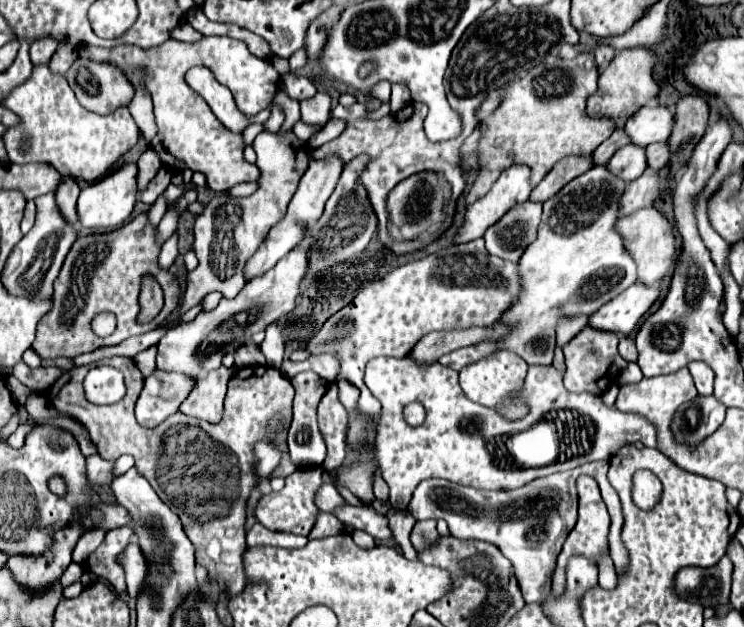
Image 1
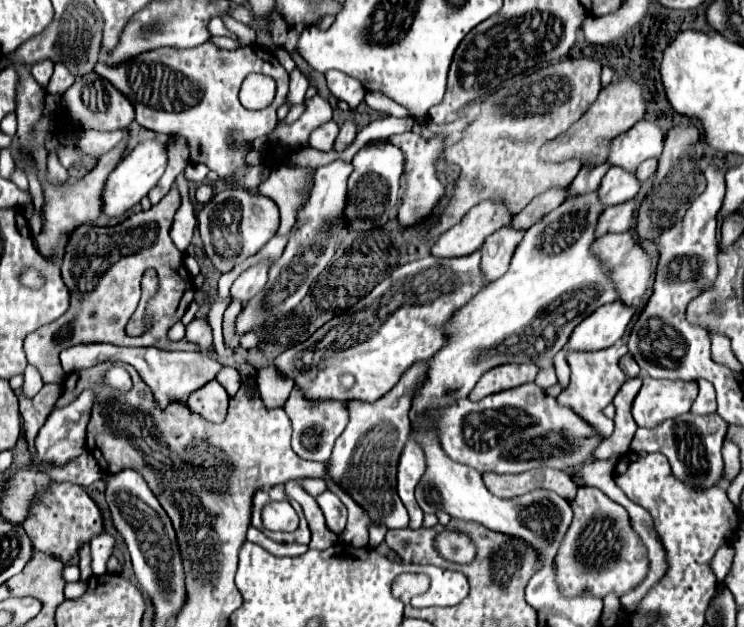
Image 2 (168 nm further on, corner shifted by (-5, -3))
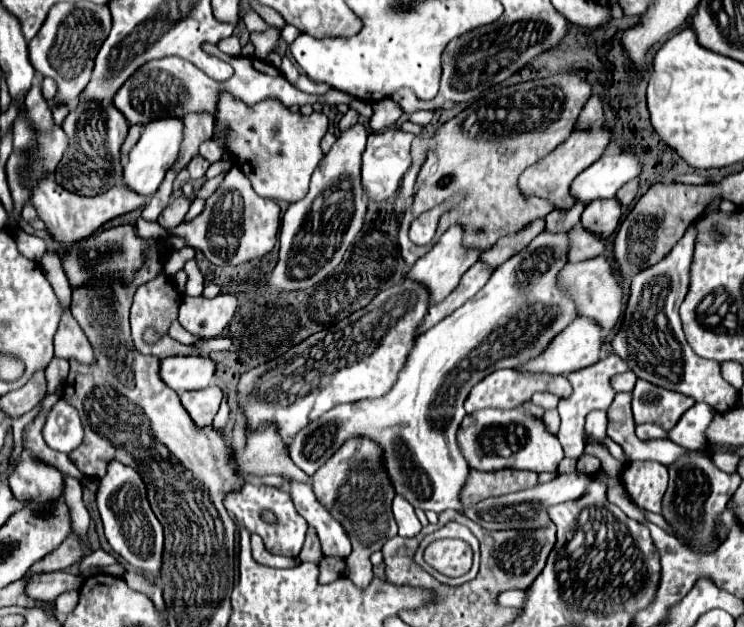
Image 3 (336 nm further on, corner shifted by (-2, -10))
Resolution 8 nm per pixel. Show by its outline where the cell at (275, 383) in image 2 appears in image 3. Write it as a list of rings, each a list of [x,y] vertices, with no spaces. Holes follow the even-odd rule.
[[[263,427],[263,431],[249,435],[247,447],[235,459],[235,465],[239,477],[255,473],[255,475],[284,476],[303,483],[309,479],[309,476],[293,463],[291,457],[283,455],[283,443],[279,443],[275,427],[271,429]]]

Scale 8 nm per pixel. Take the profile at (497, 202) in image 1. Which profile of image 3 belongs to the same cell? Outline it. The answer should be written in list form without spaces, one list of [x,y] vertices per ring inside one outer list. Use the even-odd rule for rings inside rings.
[[[449,227],[441,235],[441,239],[433,245],[433,249],[429,253],[425,253],[421,259],[417,259],[417,263],[407,273],[407,279],[423,285],[429,291],[431,305],[443,301],[459,285],[459,279],[471,267],[471,263],[475,263],[479,259],[477,255],[481,251],[477,251],[477,249],[465,249],[463,243],[461,243],[461,237],[463,237],[463,229],[461,227]]]

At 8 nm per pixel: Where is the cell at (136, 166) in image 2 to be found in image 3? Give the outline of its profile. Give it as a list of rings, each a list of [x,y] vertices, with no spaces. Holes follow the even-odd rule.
[[[165,117],[165,119],[149,121],[143,127],[141,139],[131,149],[131,153],[129,153],[129,157],[127,157],[125,165],[123,165],[123,169],[125,169],[123,171],[123,183],[127,187],[131,187],[133,191],[151,197],[159,189],[165,173],[175,163],[181,139],[183,139],[183,119],[179,119],[179,117]]]

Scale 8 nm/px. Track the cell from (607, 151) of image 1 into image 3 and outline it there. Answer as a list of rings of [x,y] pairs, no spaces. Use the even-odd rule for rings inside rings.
[[[575,205],[571,209],[567,209],[567,211],[551,211],[545,217],[545,231],[567,233],[567,231],[571,231],[579,223],[581,213],[583,213],[583,209],[575,207]]]

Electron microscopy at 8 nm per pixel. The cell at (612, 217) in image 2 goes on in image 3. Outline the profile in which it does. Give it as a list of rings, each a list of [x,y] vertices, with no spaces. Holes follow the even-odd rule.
[[[581,225],[571,229],[567,263],[577,263],[577,261],[591,259],[591,257],[599,257],[599,255],[603,255],[603,251],[605,251],[605,241],[599,241],[599,237],[591,235]]]

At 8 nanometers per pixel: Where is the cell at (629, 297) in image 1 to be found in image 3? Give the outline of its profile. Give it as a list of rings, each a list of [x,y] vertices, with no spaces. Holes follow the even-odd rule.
[[[575,319],[571,325],[567,325],[559,335],[553,337],[553,341],[543,349],[541,355],[535,359],[517,365],[515,369],[521,373],[547,373],[547,375],[569,375],[573,371],[579,371],[583,367],[589,367],[599,361],[599,351],[601,351],[601,329],[597,323],[589,319]]]

